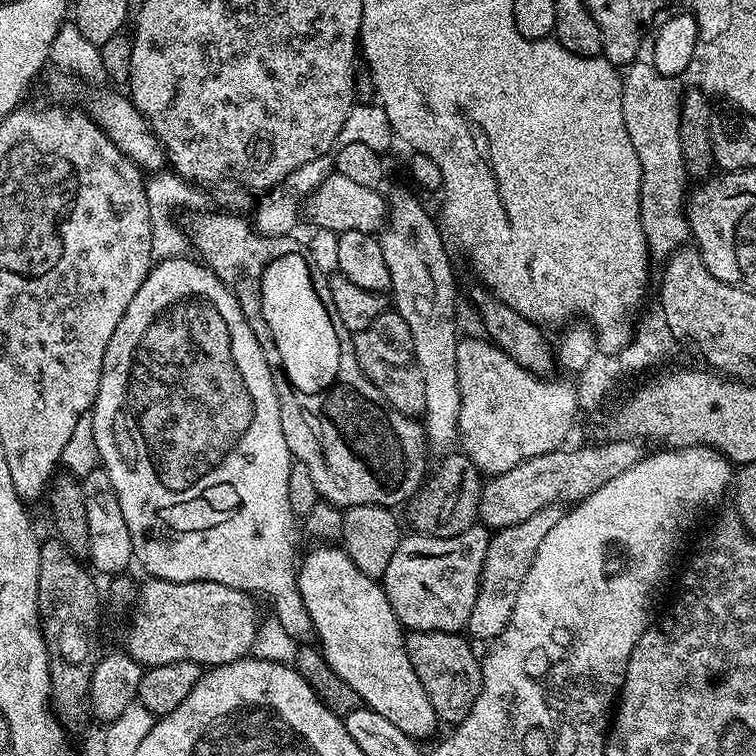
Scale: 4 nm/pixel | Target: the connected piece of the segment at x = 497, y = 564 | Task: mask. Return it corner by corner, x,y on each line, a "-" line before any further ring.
551,504
530,514
530,518
525,518
514,526
499,529
489,539
486,562
480,575
478,598
474,602
474,610
470,610
470,618
466,625
467,635
473,641
491,642
502,634
502,630
506,630
510,614
514,614
514,606
518,602
518,590
522,590
522,582
526,582
526,574
530,574
530,566
538,554
538,546
542,546
546,534
550,534
550,530
558,526
564,514
563,507

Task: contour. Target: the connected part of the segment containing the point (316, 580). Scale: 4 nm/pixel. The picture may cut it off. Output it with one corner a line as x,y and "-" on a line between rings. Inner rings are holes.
314,547
316,548
305,554
301,564
299,561
294,582
302,594
306,614
312,623
315,639
320,639
318,647
323,652
326,662
334,670
334,674
342,678
342,682
354,686
354,690
367,707
382,714
382,718
394,722
394,726
398,726
402,734
412,737
417,742
424,742
435,730
436,724
438,725
438,717
434,706
430,706
430,698
422,682
418,682
418,674
414,674
414,666
410,666
408,650
404,647
406,632
386,598
383,583
362,574
362,570
358,570
354,562
350,562
343,547

